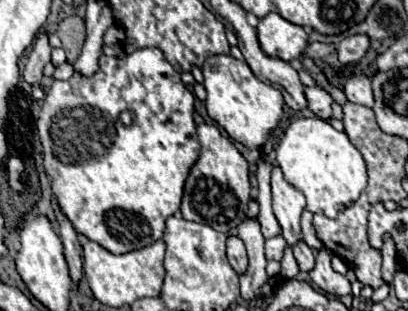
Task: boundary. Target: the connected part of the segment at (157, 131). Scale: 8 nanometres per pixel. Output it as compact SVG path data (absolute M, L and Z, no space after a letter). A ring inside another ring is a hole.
M156 47L138 49L138 51L130 53L126 59L102 55L100 61L98 61L98 71L92 77L84 77L82 73L74 71L74 75L70 79L54 81L52 87L46 91L46 99L44 99L40 117L38 117L38 125L40 125L38 133L40 133L40 141L42 141L44 169L46 169L46 175L50 177L50 181L52 181L52 193L54 193L62 213L74 225L74 229L78 233L82 233L84 237L96 241L98 245L102 245L104 249L108 249L114 255L128 253L128 251L134 251L134 249L142 249L142 247L152 245L158 239L162 239L164 221L180 209L184 181L188 177L188 171L190 171L192 163L196 163L198 153L200 153L200 143L198 143L198 135L196 135L196 123L194 123L192 115L194 115L194 95L182 83L180 73L164 59L164 55L160 55L160 49L156 49ZM132 95L144 95L144 101L134 101Z

